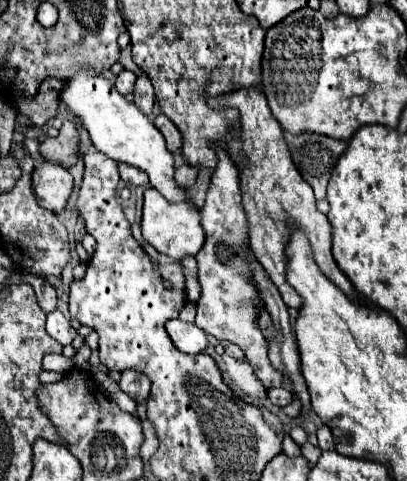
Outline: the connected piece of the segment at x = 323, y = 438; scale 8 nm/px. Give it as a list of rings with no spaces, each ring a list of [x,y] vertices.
[[[322,425],[316,433],[318,433],[318,447],[320,447],[322,451],[326,451],[326,449],[334,449],[332,433],[330,433],[330,429],[328,429],[326,425]]]

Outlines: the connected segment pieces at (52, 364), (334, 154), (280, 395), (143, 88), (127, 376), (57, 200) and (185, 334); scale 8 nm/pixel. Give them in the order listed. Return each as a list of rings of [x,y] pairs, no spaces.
[[[46,355],[42,361],[46,371],[56,371],[56,373],[68,373],[74,367],[74,361],[64,357],[64,355]]]
[[[284,131],[284,139],[288,143],[292,161],[296,163],[300,175],[310,183],[316,193],[316,199],[326,197],[326,185],[332,175],[332,169],[346,149],[348,141],[332,139],[320,133],[298,133],[292,135]]]
[[[280,387],[280,389],[268,389],[268,397],[270,397],[270,401],[272,401],[274,405],[278,405],[278,407],[286,407],[286,405],[294,399],[292,391],[288,391],[288,389],[284,389],[284,387]]]
[[[144,73],[136,79],[136,85],[134,85],[134,103],[140,105],[140,109],[146,115],[152,113],[152,107],[154,107],[154,89],[152,89],[150,79]]]
[[[126,369],[120,377],[120,389],[132,395],[136,401],[144,401],[150,393],[150,379],[136,369]]]
[[[44,161],[32,173],[32,187],[38,197],[38,205],[52,213],[60,213],[72,193],[72,175],[66,167]]]
[[[172,319],[166,323],[166,331],[174,345],[182,353],[202,353],[208,347],[208,337],[202,329],[198,329],[194,323],[184,323],[180,319]]]

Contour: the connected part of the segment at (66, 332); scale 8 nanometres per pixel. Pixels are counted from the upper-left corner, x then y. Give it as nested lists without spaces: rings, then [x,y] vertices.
[[[60,311],[48,313],[46,331],[48,331],[50,337],[54,337],[56,341],[60,341],[62,345],[72,343],[72,339],[74,339],[74,329],[70,327],[70,321],[68,321]]]

